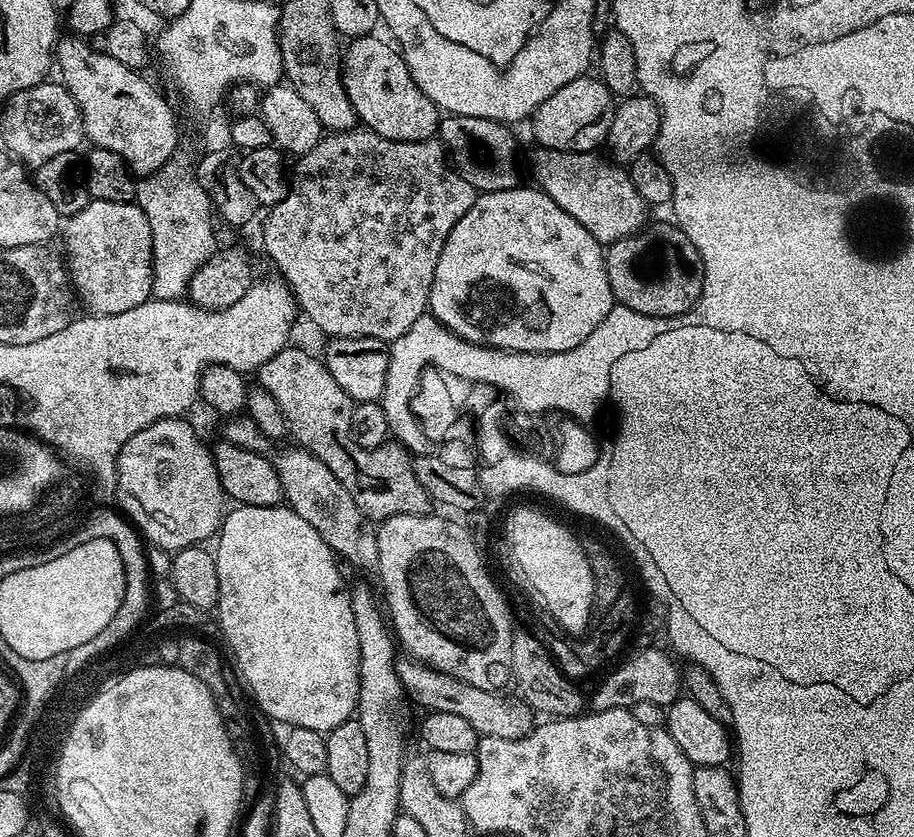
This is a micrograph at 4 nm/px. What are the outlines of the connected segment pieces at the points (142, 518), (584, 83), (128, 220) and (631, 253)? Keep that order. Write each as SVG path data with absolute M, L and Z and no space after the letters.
M167 416L138 430L138 434L134 434L122 446L116 459L115 474L115 503L148 544L157 544L159 548L165 548L169 554L175 554L182 548L191 548L201 542L208 542L204 540L211 541L219 533L226 515L224 487L220 484L218 470L214 466L211 447L200 441L195 426L188 418Z
M585 74L574 78L574 82L566 82L562 90L554 90L554 94L550 94L550 98L536 108L530 117L532 136L540 143L541 149L549 152L596 152L599 144L607 141L615 113L612 91L603 80Z
M101 200L89 201L89 204L79 211L78 214L69 217L62 228L62 236L64 232L64 258L66 267L69 271L69 281L71 282L77 297L82 298L86 304L87 311L95 315L108 315L110 313L125 313L127 310L134 309L135 306L141 305L142 302L151 299L152 282L153 282L153 232L150 230L149 219L146 218L145 212L141 210L137 203L116 203L102 202Z
M675 223L645 226L633 236L622 238L607 245L604 254L606 274L610 278L610 290L615 303L624 304L638 314L650 316L680 316L698 302L704 289L704 263L700 251L686 238L686 234Z

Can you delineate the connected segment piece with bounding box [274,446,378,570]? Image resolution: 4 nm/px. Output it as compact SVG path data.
M299 446L291 447L282 449L274 456L287 507L306 518L306 522L318 530L318 534L332 547L337 557L344 559L345 556L356 568L375 569L378 562L376 533L370 528L368 532L366 517L358 510L354 498L350 498L350 490L346 490L346 486L342 486L342 482L330 474L326 462L319 460L313 452Z

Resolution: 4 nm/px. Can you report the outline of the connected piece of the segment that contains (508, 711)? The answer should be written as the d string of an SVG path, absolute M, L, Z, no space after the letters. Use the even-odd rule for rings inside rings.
M411 658L397 659L396 669L400 684L404 687L404 695L409 701L413 700L418 707L424 708L425 713L441 712L442 714L459 714L474 726L477 737L510 738L517 740L532 733L534 727L534 713L532 707L520 699L519 695L504 696L503 691L487 692L481 688L470 686L458 678L429 664L422 664Z

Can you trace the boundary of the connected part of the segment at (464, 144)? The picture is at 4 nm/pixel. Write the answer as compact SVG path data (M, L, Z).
M445 115L441 119L438 129L438 139L444 145L444 151L451 167L456 169L456 173L470 186L474 186L477 193L501 192L502 190L514 190L521 187L520 180L520 148L516 145L516 136L511 127L506 124L499 124L491 118L470 118L469 116Z

